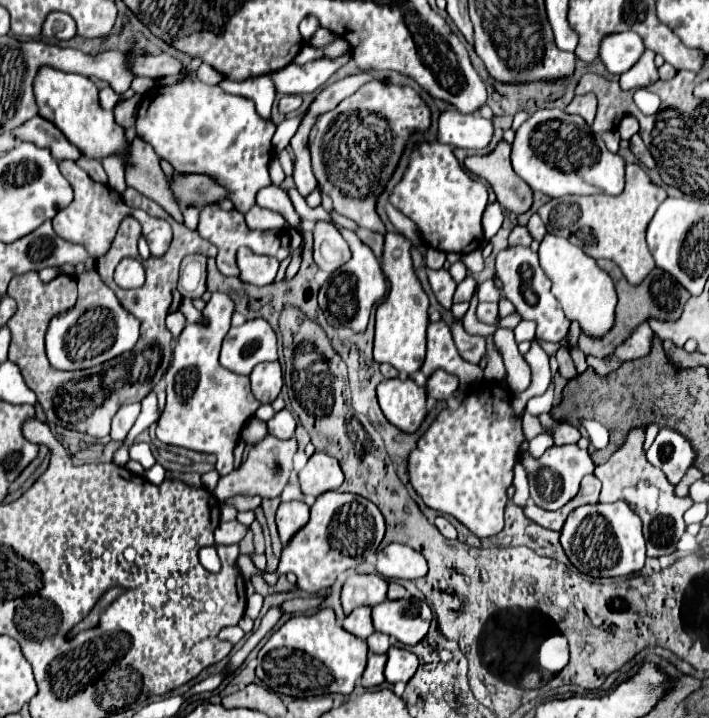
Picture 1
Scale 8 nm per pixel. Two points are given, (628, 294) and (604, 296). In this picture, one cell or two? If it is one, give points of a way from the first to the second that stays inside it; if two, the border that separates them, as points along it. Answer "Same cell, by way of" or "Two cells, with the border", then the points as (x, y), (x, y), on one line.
Two cells, with the border (582, 334), (590, 337), (592, 340), (602, 341), (614, 329), (618, 295), (611, 276), (599, 267), (597, 260)

